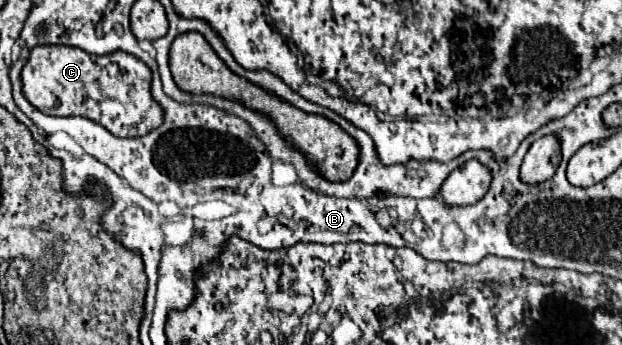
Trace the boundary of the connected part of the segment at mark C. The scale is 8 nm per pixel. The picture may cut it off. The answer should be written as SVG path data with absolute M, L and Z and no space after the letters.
M35 46L21 72L21 80L23 80L23 94L43 114L83 116L101 124L119 138L143 136L163 124L163 108L151 96L151 70L139 58L127 52L95 56L73 46Z

